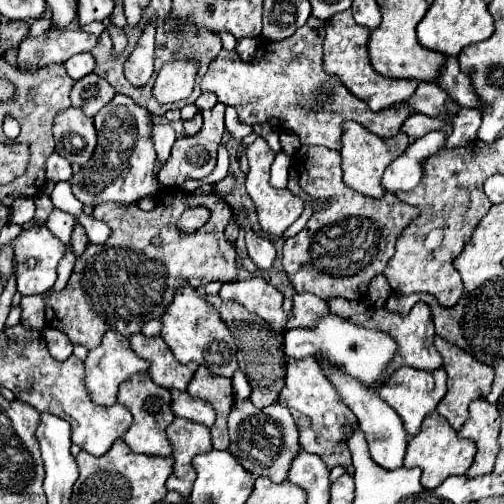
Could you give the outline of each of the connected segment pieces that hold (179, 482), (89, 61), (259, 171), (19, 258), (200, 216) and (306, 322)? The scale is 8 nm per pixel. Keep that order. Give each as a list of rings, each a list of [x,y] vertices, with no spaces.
[[[174,417],[174,421],[166,427],[166,435],[172,445],[174,457],[174,471],[168,477],[166,487],[178,491],[184,497],[190,497],[192,483],[196,477],[196,471],[192,471],[192,459],[212,449],[210,429],[202,423]]]
[[[78,53],[78,55],[70,57],[70,59],[64,63],[64,67],[66,67],[66,73],[68,73],[74,81],[78,81],[78,79],[86,77],[88,73],[92,73],[92,69],[94,69],[94,59],[92,59],[90,53]]]
[[[258,137],[252,145],[248,145],[246,149],[248,155],[248,163],[250,163],[250,171],[246,175],[246,191],[252,197],[252,201],[256,203],[258,209],[258,219],[262,225],[262,231],[268,235],[276,235],[282,237],[282,233],[302,215],[304,209],[304,201],[298,199],[296,195],[292,195],[290,191],[282,191],[282,189],[274,189],[270,187],[268,179],[270,179],[270,165],[274,161],[274,151],[266,145],[266,141],[262,137]]]
[[[46,225],[22,229],[16,239],[12,239],[14,263],[16,263],[16,289],[20,295],[40,295],[48,291],[56,281],[56,267],[64,255],[64,243],[56,239]]]
[[[188,207],[180,219],[176,221],[176,227],[182,231],[196,231],[200,229],[204,223],[208,223],[210,219],[210,211],[206,211],[206,207]]]
[[[312,293],[294,295],[292,319],[288,321],[288,329],[292,327],[312,327],[322,315],[328,315],[328,303]]]

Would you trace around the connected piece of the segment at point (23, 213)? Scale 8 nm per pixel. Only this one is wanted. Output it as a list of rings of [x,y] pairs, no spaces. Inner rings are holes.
[[[18,199],[18,201],[12,205],[12,215],[10,215],[10,221],[12,221],[12,223],[24,225],[24,223],[28,223],[32,217],[34,217],[34,203],[32,203],[32,201],[28,201],[28,199]]]

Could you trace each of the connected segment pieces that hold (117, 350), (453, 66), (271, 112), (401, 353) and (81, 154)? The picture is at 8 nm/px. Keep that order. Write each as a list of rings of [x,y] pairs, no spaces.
[[[106,331],[102,337],[102,343],[94,349],[90,349],[86,361],[84,361],[84,383],[88,387],[92,403],[98,405],[114,405],[116,403],[116,391],[122,381],[132,377],[134,373],[148,371],[148,361],[140,359],[132,349],[126,337],[122,337],[116,331]]]
[[[448,57],[440,77],[438,77],[438,85],[444,87],[444,91],[448,91],[448,95],[452,99],[456,99],[458,105],[462,107],[470,107],[470,109],[484,109],[486,105],[480,101],[480,97],[476,95],[468,75],[464,75],[458,67],[458,61],[454,57]]]
[[[310,17],[304,27],[300,27],[292,37],[276,43],[262,43],[254,55],[252,61],[242,61],[236,51],[222,49],[218,57],[210,63],[206,75],[200,81],[202,93],[210,91],[216,93],[218,101],[224,105],[232,105],[238,113],[240,123],[270,123],[276,131],[294,131],[300,137],[300,143],[304,145],[324,145],[328,149],[340,149],[340,135],[342,135],[342,123],[352,119],[356,123],[362,123],[368,131],[380,135],[380,137],[392,137],[400,131],[404,119],[408,117],[408,109],[402,105],[384,109],[380,113],[370,111],[370,107],[356,99],[342,83],[336,83],[336,79],[324,75],[322,71],[322,37],[324,37],[324,21]]]
[[[416,303],[412,307],[410,315],[406,315],[406,317],[380,307],[380,309],[370,309],[364,315],[352,315],[350,319],[356,325],[382,331],[386,335],[392,335],[392,339],[396,339],[396,345],[398,347],[396,347],[396,353],[394,353],[392,361],[388,363],[388,371],[386,373],[392,373],[392,371],[396,371],[398,367],[404,367],[404,365],[406,367],[414,367],[414,369],[424,369],[424,371],[434,371],[434,369],[440,369],[442,367],[440,353],[432,347],[432,339],[434,339],[436,333],[434,333],[432,313],[430,313],[430,307],[426,303]]]
[[[68,107],[58,111],[52,125],[56,153],[64,155],[70,163],[84,165],[96,147],[96,129],[92,127],[92,119],[84,115],[78,107]]]

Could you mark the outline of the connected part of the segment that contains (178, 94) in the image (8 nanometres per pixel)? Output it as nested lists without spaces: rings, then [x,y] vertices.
[[[176,59],[166,63],[156,79],[156,89],[154,89],[154,97],[160,103],[174,103],[174,101],[182,101],[192,93],[194,87],[194,77],[196,77],[196,69],[198,65],[194,61],[186,61],[186,59]]]

